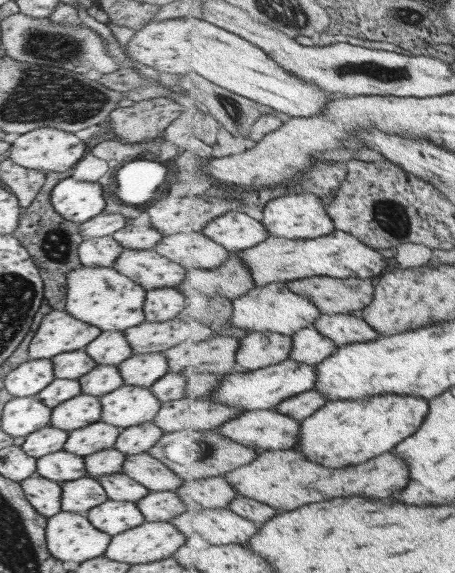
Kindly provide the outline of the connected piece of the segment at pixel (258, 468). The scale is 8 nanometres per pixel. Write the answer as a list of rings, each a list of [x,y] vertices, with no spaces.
[[[296,446],[284,450],[262,451],[253,463],[228,472],[226,479],[236,488],[238,495],[270,504],[282,512],[340,495],[368,495],[382,499],[390,497],[396,489],[404,489],[410,483],[410,467],[404,458],[392,451],[384,452],[359,465],[328,469],[320,463],[312,463]]]

